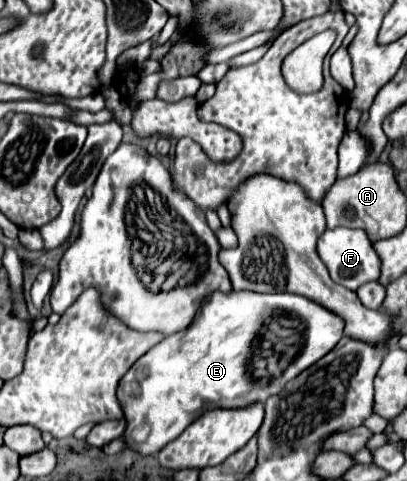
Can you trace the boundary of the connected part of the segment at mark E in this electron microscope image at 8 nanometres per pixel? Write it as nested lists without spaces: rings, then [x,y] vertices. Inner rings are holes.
[[[211,293],[185,331],[159,341],[139,357],[119,381],[117,399],[127,421],[123,433],[127,447],[143,457],[155,455],[177,439],[203,409],[243,409],[257,401],[265,403],[267,397],[279,393],[287,381],[327,355],[343,337],[343,325],[343,319],[335,313],[293,293]],[[269,321],[281,321],[289,333],[299,333],[301,329],[301,349],[297,349],[293,361],[281,369],[281,377],[257,381],[257,377],[253,377],[253,357],[257,357],[257,349],[261,349],[261,337],[265,337],[265,325],[269,325]],[[141,423],[149,423],[151,433],[145,443],[133,445],[129,433]]]

